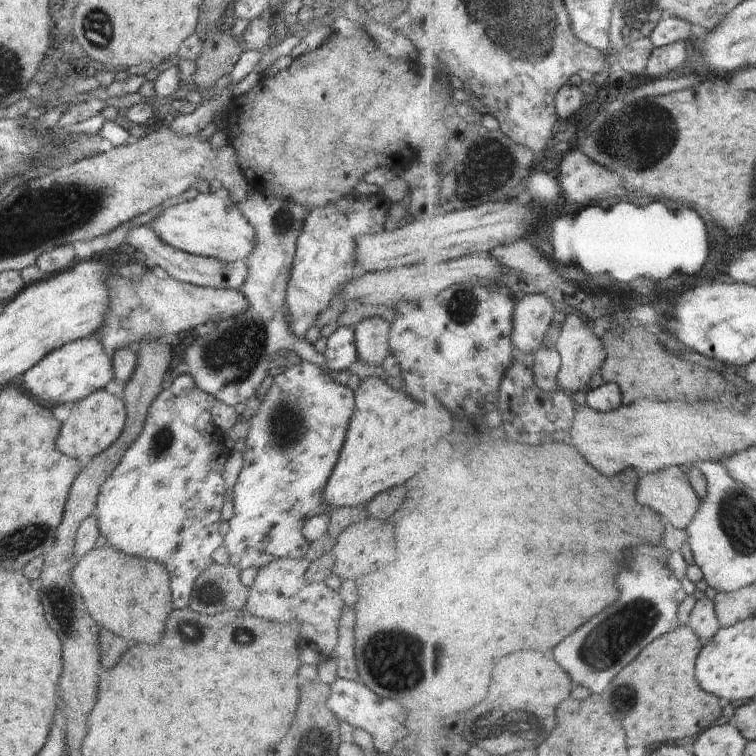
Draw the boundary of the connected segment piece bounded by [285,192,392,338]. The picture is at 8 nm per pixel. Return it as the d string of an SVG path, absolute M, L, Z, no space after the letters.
M380 192L359 197L356 195L344 196L326 203L324 206L308 210L302 230L296 239L295 259L285 296L285 304L290 308L289 328L298 338L303 338L303 334L316 323L318 313L330 306L330 302L334 300L335 294L341 289L341 286L357 275L354 262L355 238L384 231L387 211L391 205L392 202Z

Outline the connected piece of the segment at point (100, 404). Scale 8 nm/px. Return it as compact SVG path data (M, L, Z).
M108 390L91 392L86 398L77 400L70 406L70 416L61 423L60 436L56 442L62 454L77 459L82 456L92 458L110 448L121 435L127 417L125 404Z

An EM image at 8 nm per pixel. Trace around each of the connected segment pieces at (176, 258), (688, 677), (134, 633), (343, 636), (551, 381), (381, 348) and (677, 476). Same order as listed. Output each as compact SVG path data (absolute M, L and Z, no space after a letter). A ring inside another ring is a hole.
M148 225L135 226L130 232L129 237L125 242L130 246L132 251L135 251L143 257L148 268L152 266L160 266L162 270L176 279L191 285L199 287L212 287L213 289L234 289L240 291L242 285L248 278L248 267L245 261L234 261L227 263L212 257L201 257L193 255L169 244L161 241Z
M690 624L682 625L665 634L662 640L656 639L654 644L649 644L650 648L646 648L646 652L642 652L642 656L638 656L638 660L634 660L618 680L614 680L608 692L604 692L606 702L636 706L620 716L622 724L626 724L626 730L630 732L630 746L642 742L658 746L662 742L690 738L708 730L722 716L720 698L706 692L696 678L696 660L706 644L708 641ZM656 714L664 718L664 722L656 722Z
M95 546L77 560L70 574L87 611L99 626L144 644L154 644L160 632L164 632L166 618L172 612L172 592L168 572L160 562L128 556L114 546Z
M344 604L341 608L341 616L338 619L338 640L333 650L333 656L330 658L335 659L338 677L349 681L361 682L354 654L354 616L355 609Z
M542 348L535 354L535 379L544 392L562 390L559 374L563 367L563 356L557 348Z
M374 315L352 327L355 330L355 347L359 358L370 365L381 366L390 352L389 321L380 315Z
M668 467L658 472L647 473L642 477L642 496L638 490L638 500L642 505L657 510L664 518L679 529L687 529L700 512L703 500L696 492L689 473L680 467Z

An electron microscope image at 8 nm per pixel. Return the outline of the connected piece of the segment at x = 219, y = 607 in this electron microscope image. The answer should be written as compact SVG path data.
M212 563L194 582L190 610L214 616L221 612L244 610L249 588L240 578L240 570L232 563Z

